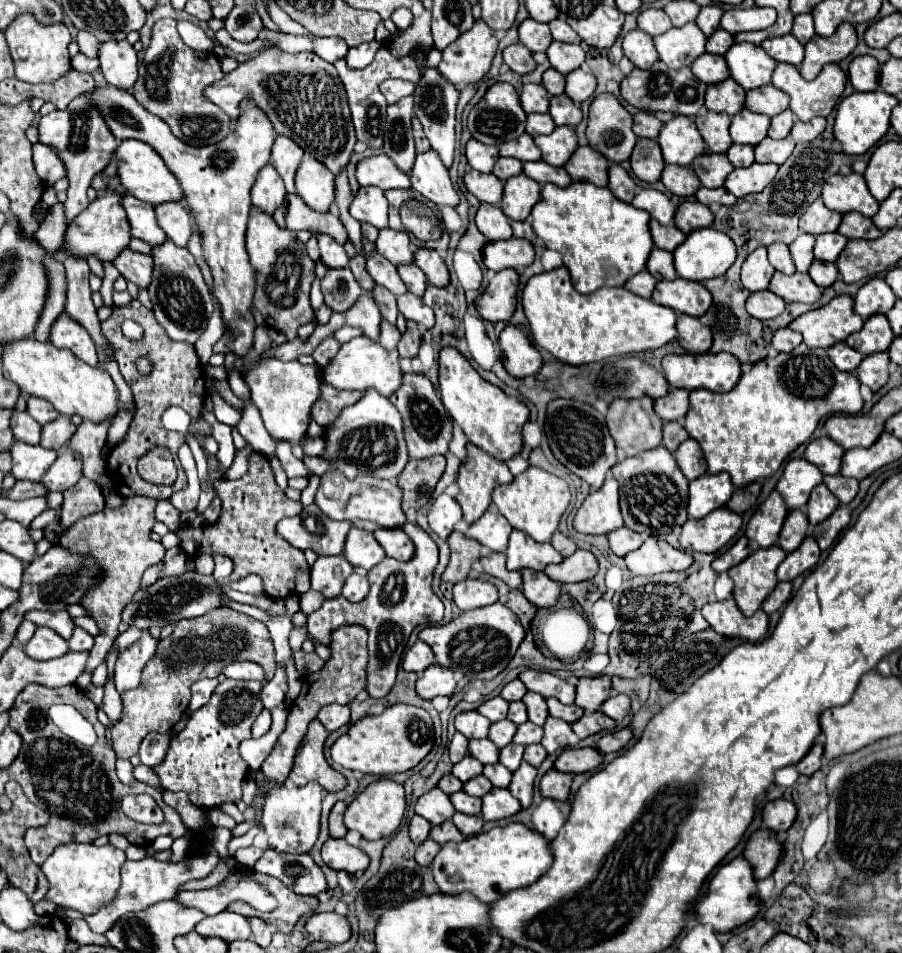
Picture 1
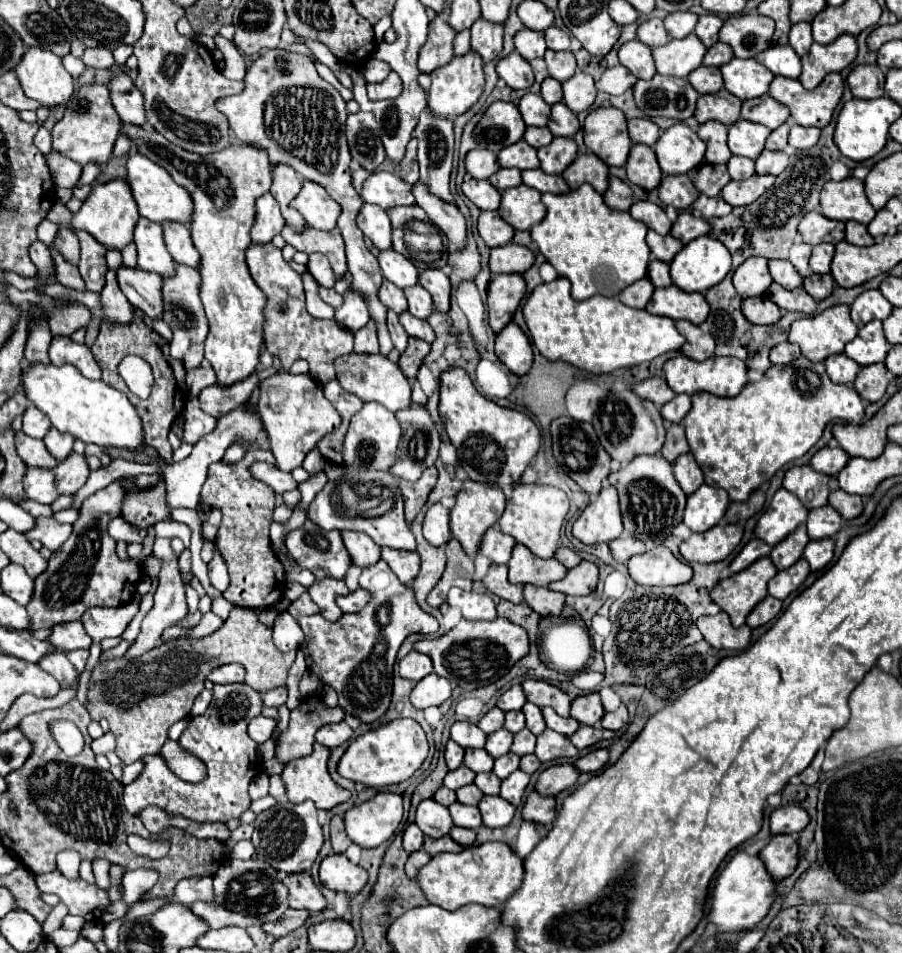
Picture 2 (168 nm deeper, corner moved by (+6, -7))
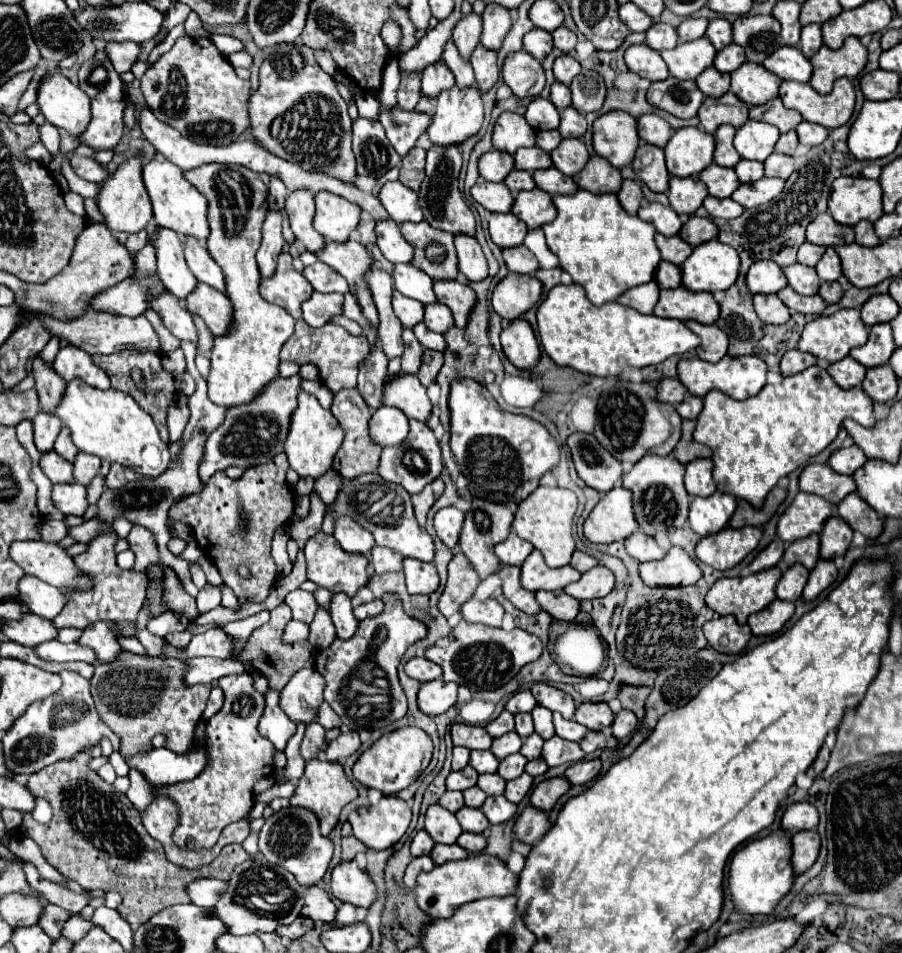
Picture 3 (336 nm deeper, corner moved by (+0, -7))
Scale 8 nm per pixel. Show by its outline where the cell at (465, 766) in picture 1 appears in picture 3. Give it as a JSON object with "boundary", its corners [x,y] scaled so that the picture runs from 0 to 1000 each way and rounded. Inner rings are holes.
{"boundary":[[[518,803],[513,809],[502,809],[496,815],[496,828],[516,830],[516,828],[529,824],[529,815],[531,815],[531,811],[527,807],[522,807],[522,803]]]}

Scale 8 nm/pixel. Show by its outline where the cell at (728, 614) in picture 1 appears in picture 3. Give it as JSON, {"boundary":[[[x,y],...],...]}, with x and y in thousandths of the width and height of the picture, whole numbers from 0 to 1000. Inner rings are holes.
{"boundary":[[[815,647],[788,650],[779,656],[779,664],[793,683],[806,687],[822,685],[833,668],[833,660],[828,656],[819,656]]]}

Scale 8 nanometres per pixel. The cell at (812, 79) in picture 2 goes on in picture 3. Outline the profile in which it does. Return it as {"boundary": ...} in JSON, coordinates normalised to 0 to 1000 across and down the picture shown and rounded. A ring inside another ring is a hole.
{"boundary":[[[939,39],[935,49],[924,54],[915,47],[899,60],[901,81],[897,89],[917,100],[924,93],[924,85],[930,81],[950,81],[961,68],[961,51],[950,39]]]}

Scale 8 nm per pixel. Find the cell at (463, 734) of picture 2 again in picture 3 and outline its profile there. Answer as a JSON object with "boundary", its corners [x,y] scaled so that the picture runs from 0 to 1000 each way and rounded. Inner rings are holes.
{"boundary":[[[502,759],[500,761],[500,775],[502,782],[518,784],[518,786],[542,786],[544,784],[544,771],[535,763],[529,761],[518,761],[518,759]]]}

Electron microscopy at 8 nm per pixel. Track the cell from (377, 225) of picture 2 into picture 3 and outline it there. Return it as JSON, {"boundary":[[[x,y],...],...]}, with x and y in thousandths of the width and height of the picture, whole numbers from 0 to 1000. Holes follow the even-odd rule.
{"boundary":[[[431,232],[418,234],[418,259],[433,276],[456,276],[458,274],[458,259],[447,251],[442,238]]]}

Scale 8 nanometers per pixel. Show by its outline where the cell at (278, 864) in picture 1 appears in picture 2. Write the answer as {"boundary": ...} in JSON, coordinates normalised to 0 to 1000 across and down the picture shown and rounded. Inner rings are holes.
{"boundary":[[[340,914],[323,916],[314,922],[314,927],[320,933],[320,952],[340,954],[345,958],[360,954],[360,941]]]}

